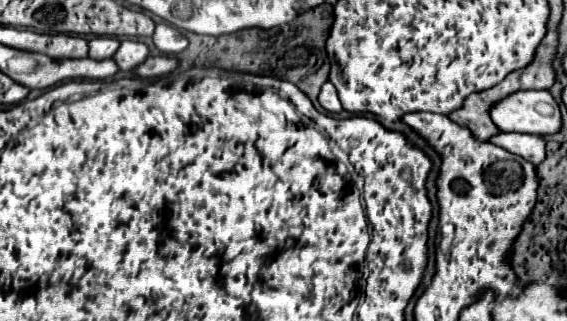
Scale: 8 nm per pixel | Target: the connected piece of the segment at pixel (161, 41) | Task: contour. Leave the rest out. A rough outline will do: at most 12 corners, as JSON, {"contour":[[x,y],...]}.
{"contour":[[157,24],[157,50],[175,56],[187,48],[187,38],[169,24]]}

